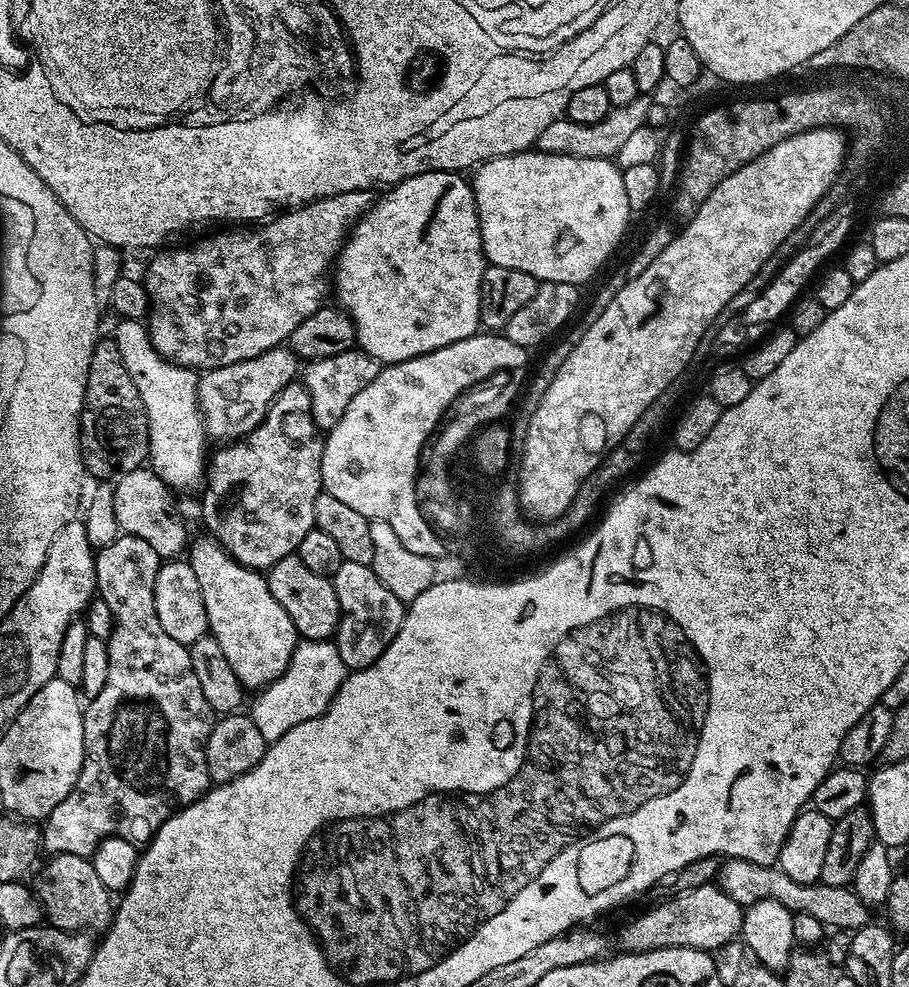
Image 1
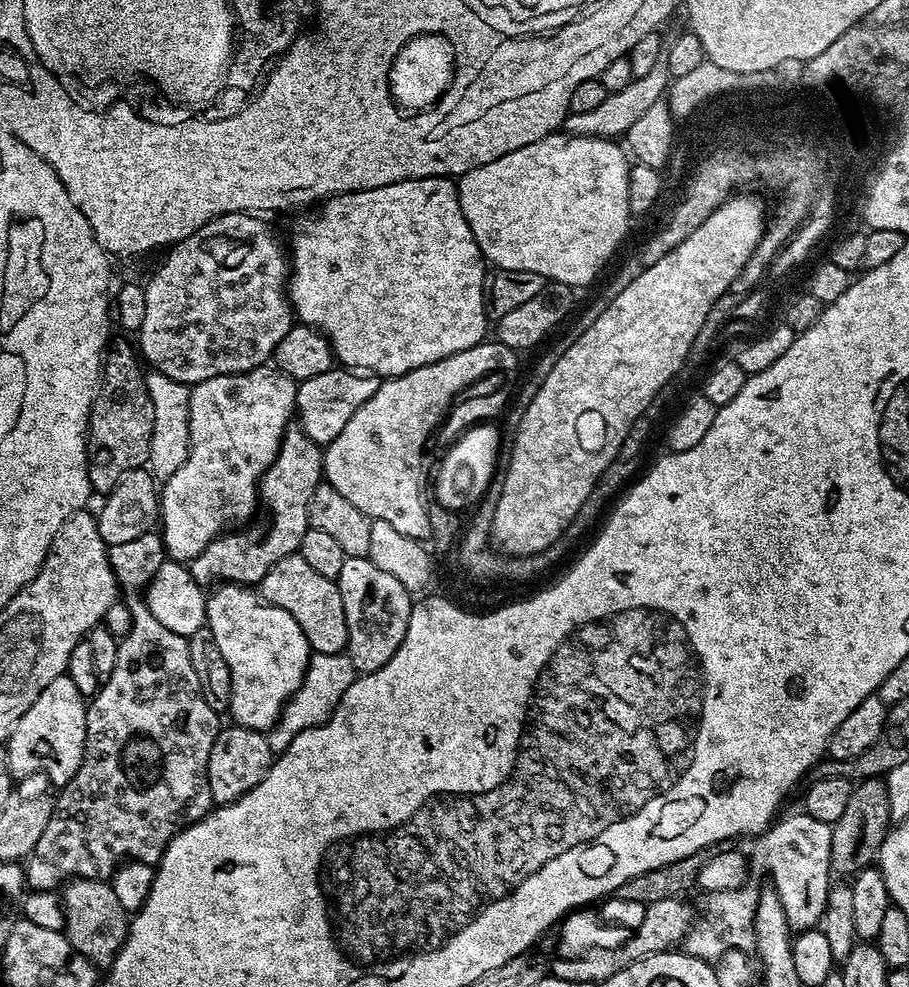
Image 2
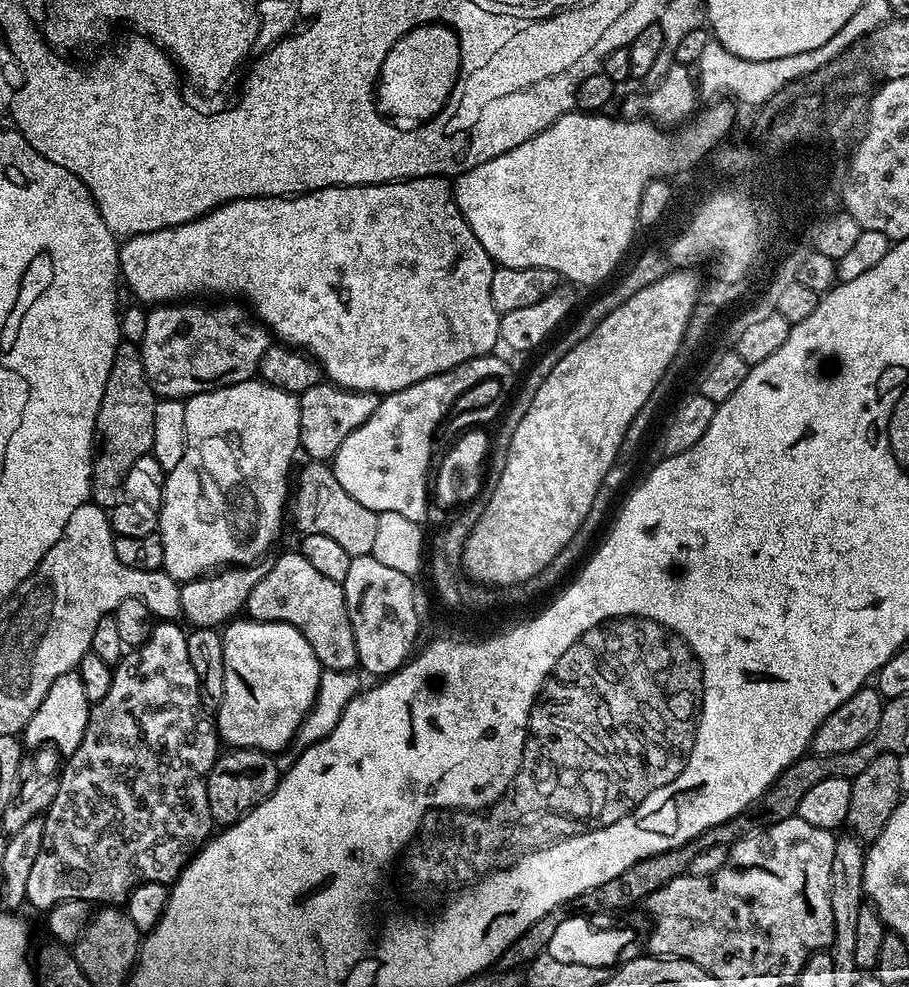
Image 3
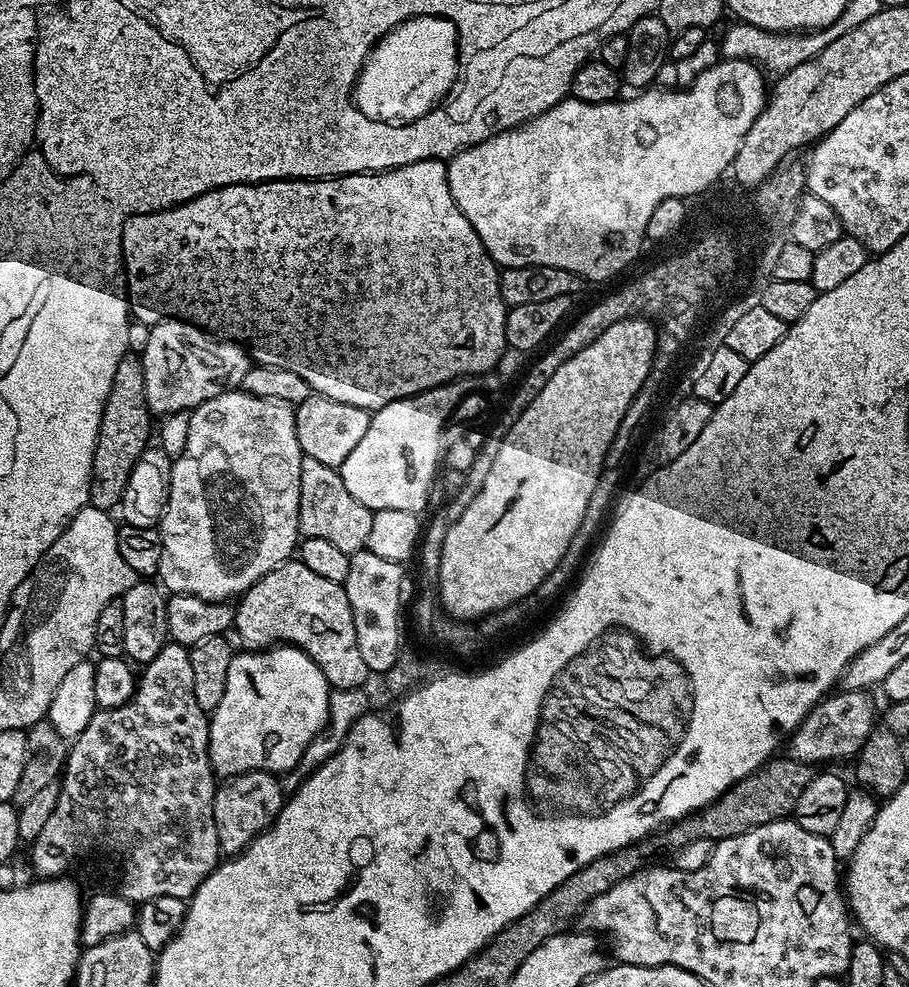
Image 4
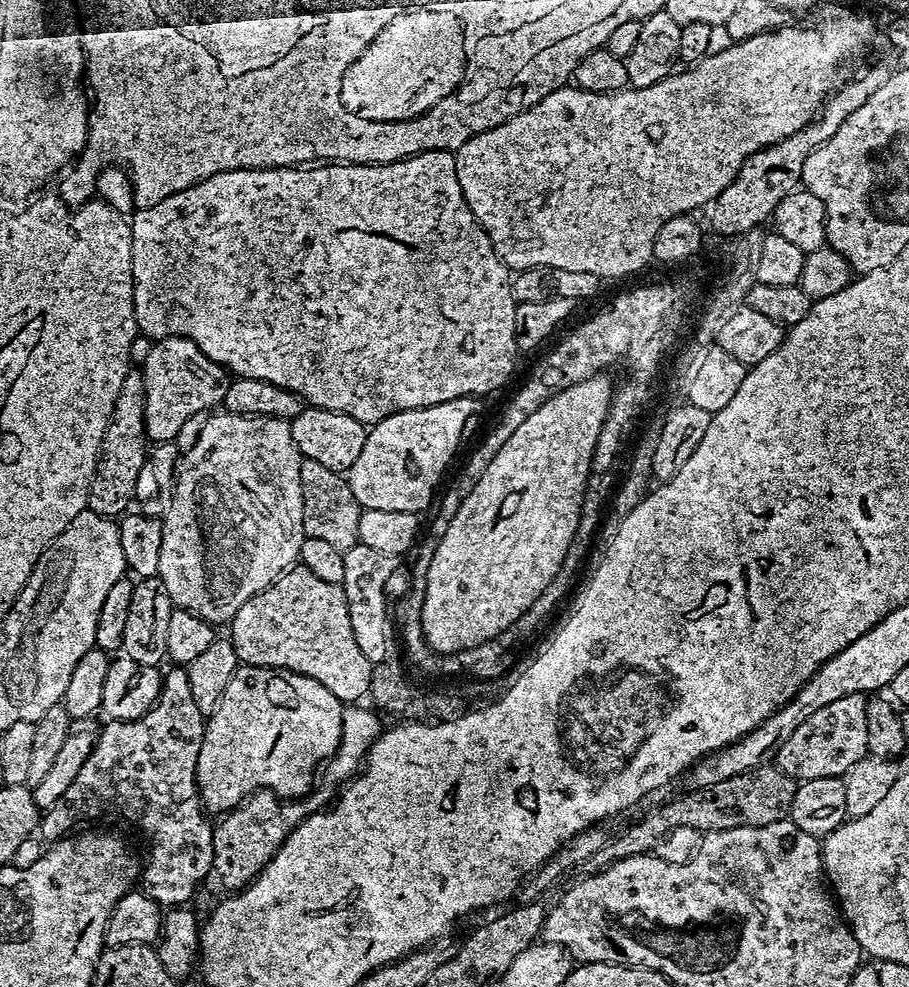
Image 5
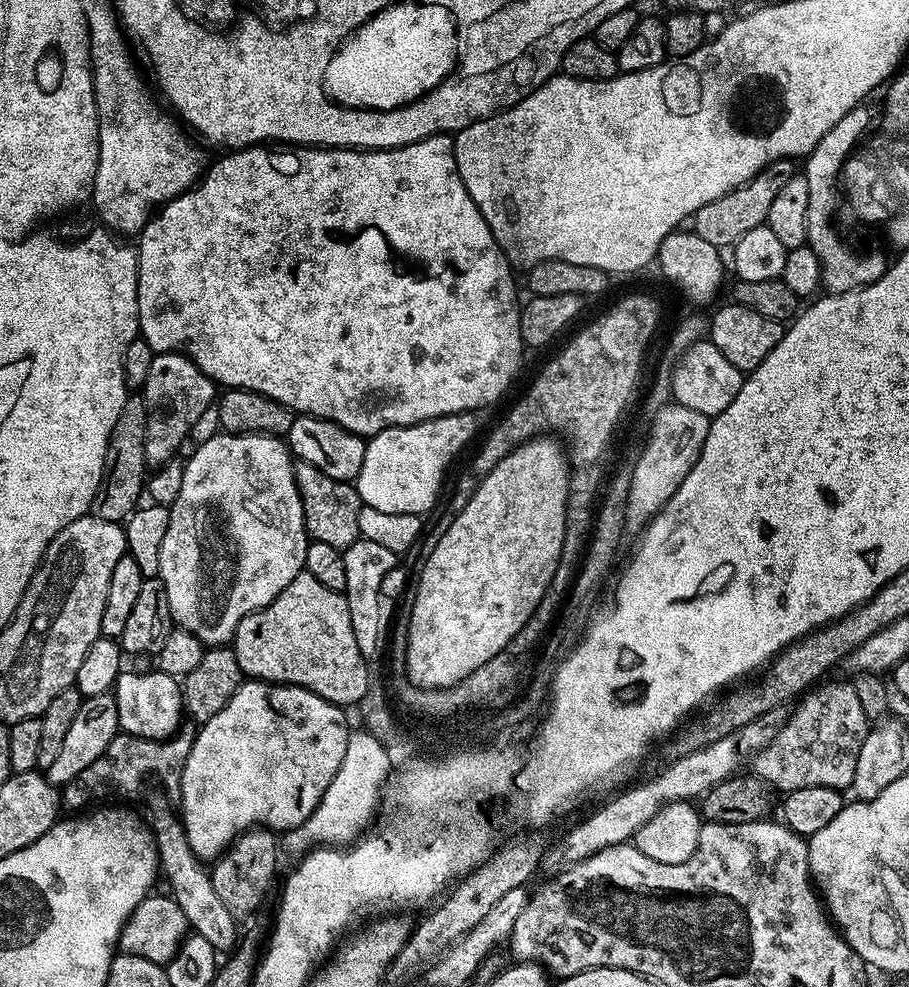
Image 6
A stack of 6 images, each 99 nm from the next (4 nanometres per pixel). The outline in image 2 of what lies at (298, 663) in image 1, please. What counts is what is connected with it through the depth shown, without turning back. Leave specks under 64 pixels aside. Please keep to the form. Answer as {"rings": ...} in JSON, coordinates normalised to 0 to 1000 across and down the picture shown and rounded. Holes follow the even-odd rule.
{"rings":[[[378,661],[347,662],[340,668],[332,695],[319,706],[307,729],[294,743],[299,763],[312,762],[315,756],[319,756],[319,752],[323,752],[323,748],[328,744],[332,744],[332,740],[341,740],[345,736],[358,734],[365,726],[365,720],[372,715],[376,703],[381,703],[381,699],[385,699],[385,695],[392,690],[393,684],[392,676],[387,674],[387,668]]]}

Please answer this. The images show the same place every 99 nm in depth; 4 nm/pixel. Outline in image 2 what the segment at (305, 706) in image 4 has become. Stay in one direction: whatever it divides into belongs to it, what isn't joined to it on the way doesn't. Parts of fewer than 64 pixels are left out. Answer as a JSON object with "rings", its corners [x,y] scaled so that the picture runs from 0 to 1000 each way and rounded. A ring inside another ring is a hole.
{"rings":[[[245,591],[228,605],[227,635],[235,642],[249,675],[253,675],[253,711],[250,724],[267,738],[294,743],[304,734],[314,713],[332,695],[341,658],[332,634],[315,622],[292,612],[276,595]]]}

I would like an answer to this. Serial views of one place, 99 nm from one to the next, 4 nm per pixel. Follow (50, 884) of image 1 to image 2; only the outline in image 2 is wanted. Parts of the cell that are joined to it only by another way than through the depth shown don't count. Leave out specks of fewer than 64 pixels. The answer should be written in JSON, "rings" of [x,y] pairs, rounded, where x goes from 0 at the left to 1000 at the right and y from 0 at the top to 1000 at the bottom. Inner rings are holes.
{"rings":[[[83,890],[69,899],[66,909],[74,952],[81,963],[86,963],[107,982],[117,983],[136,956],[143,935],[142,925],[127,909],[122,895]]]}

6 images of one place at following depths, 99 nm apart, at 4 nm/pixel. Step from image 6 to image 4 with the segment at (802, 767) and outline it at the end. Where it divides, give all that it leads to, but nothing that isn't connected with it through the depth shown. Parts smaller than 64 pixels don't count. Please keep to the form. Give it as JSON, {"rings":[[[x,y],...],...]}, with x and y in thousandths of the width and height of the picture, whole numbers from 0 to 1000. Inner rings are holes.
{"rings":[[[924,699],[919,703],[908,705],[901,713],[897,713],[891,719],[891,723],[887,723],[887,727],[876,737],[876,741],[869,747],[871,769],[881,770],[883,774],[902,776],[901,774],[905,770],[928,770],[932,766],[941,767],[945,763],[946,757],[953,752],[955,745],[966,734],[966,717],[964,721],[964,713],[955,705],[957,704],[954,700]]]}

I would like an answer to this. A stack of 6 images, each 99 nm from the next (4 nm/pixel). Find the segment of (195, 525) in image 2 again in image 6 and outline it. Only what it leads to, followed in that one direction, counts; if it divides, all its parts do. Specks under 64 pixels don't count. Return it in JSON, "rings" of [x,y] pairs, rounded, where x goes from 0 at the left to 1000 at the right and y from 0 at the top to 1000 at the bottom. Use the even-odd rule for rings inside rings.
{"rings":[[[239,437],[239,442],[224,446],[211,458],[208,466],[201,467],[202,479],[200,480],[199,495],[196,496],[195,505],[187,512],[185,521],[185,532],[183,533],[183,545],[178,545],[178,561],[176,562],[175,587],[183,594],[183,610],[187,610],[187,622],[189,623],[193,635],[202,636],[213,642],[227,655],[246,655],[260,643],[262,630],[271,626],[271,622],[290,616],[330,580],[336,579],[337,557],[341,550],[339,538],[334,535],[334,518],[330,508],[330,497],[326,494],[326,485],[321,479],[323,463],[314,447],[307,441],[294,438],[250,438]]]}

